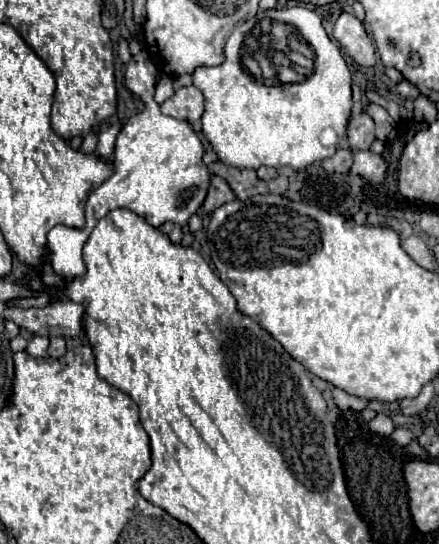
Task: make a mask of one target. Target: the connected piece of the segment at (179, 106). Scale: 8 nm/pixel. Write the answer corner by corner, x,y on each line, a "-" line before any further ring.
194,85
182,87
160,105
160,111
174,119
182,119
196,125
204,111
204,95

